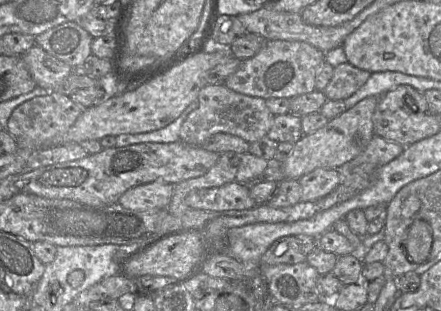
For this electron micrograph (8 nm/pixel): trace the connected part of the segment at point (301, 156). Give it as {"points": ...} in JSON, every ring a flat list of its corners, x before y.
{"points":[[369,96,337,117,330,119,325,126,314,133,303,135,283,163,285,179,299,180,317,168,339,169,346,173,351,161,361,154,374,136,373,114,380,97]]}

